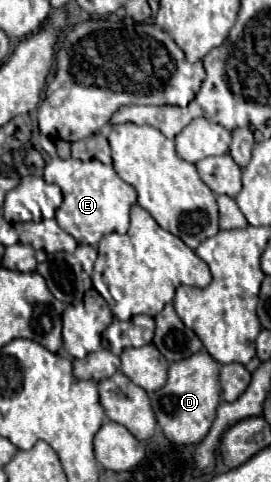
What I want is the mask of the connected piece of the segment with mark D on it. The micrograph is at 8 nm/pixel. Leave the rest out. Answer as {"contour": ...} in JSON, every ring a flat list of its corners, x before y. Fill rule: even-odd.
{"contour":[[201,350,185,360,173,362,169,366,167,384,151,394,151,406,157,416,163,434,173,444,199,444,215,418,215,408,221,402,221,384,219,384,219,364,209,356,207,350]]}

